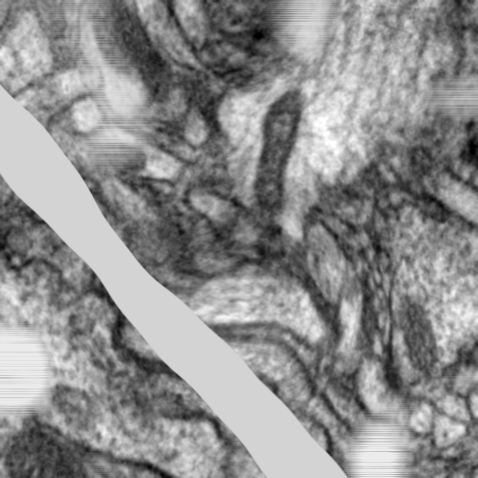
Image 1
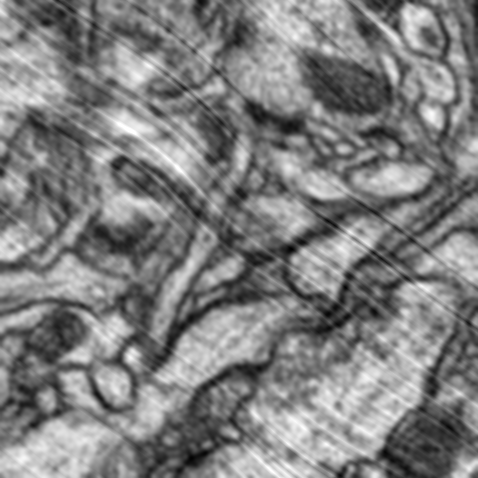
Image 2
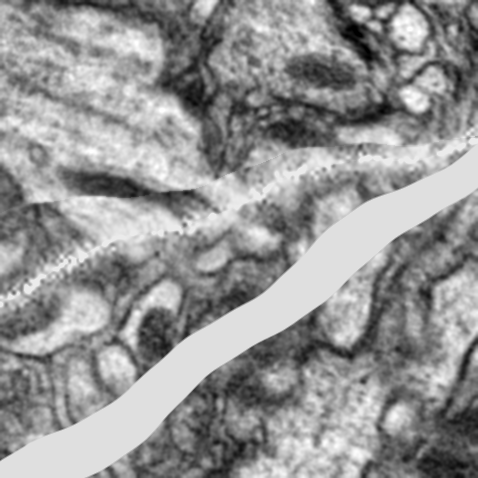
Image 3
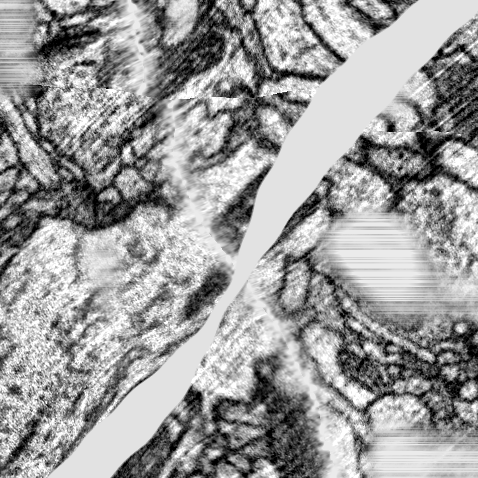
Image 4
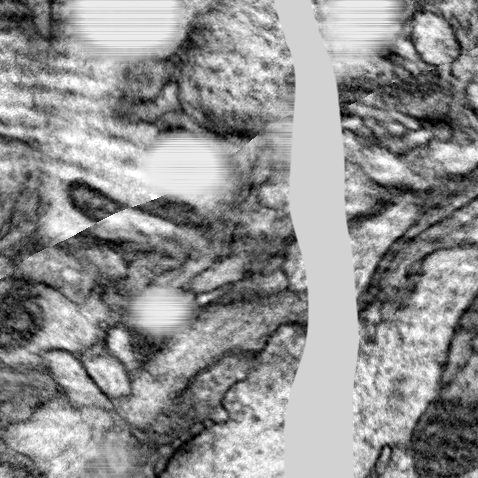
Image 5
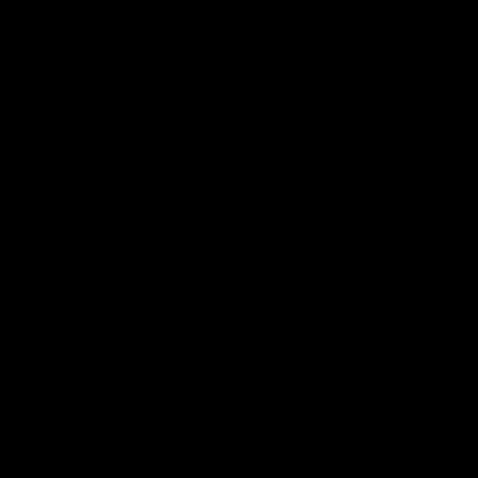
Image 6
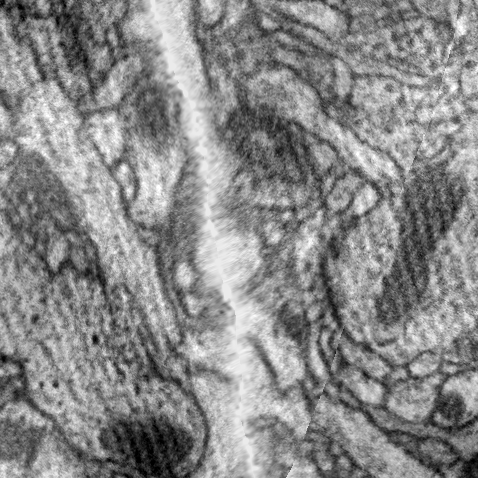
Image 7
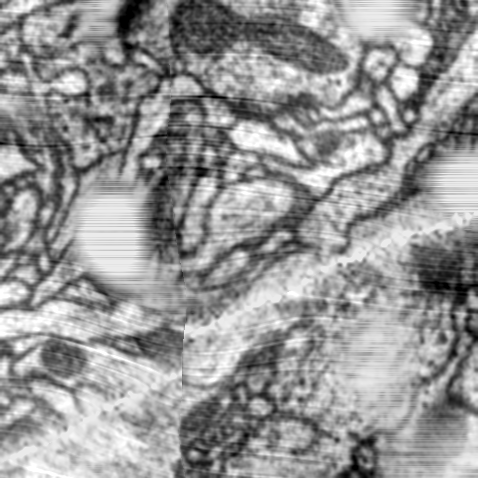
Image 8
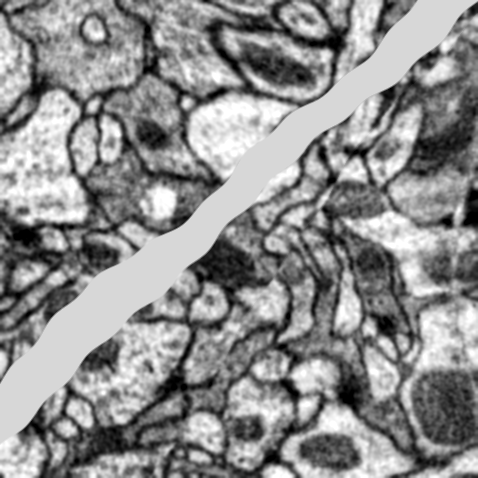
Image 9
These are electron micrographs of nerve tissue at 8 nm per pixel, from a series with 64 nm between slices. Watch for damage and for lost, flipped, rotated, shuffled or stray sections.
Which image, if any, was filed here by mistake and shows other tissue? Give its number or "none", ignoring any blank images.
9

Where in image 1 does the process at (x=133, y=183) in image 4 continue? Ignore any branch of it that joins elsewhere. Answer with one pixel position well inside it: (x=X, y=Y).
(x=362, y=212)

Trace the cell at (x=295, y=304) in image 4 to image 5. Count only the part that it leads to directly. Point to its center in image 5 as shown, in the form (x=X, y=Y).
(x=231, y=270)

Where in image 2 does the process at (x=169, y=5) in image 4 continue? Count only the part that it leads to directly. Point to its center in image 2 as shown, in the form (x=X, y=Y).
(x=389, y=180)

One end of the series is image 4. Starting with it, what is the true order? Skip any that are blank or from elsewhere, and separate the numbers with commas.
4, 3, 1, 5, 2, 8, 7

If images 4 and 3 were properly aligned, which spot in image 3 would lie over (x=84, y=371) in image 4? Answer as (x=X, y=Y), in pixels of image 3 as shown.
(x=18, y=107)

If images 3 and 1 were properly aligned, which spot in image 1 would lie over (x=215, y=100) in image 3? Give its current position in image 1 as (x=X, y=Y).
(x=377, y=211)

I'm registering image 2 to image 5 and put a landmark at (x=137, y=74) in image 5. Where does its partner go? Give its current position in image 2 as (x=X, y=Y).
(x=189, y=66)

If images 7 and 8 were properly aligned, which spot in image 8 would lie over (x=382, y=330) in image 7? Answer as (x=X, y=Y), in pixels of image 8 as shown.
(x=329, y=59)

